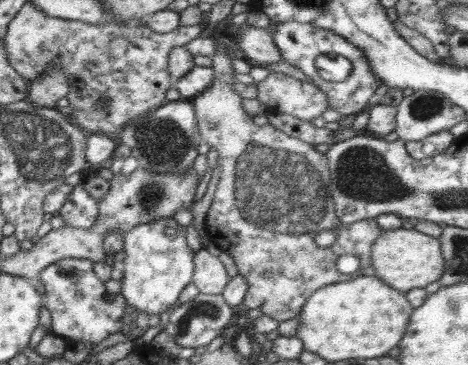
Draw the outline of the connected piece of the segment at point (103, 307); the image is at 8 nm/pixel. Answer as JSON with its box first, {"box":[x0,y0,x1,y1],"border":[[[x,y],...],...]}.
{"box":[39,258,126,348],"border":[[[66,258],[50,265],[40,273],[39,280],[44,285],[44,308],[50,312],[52,318],[52,333],[59,335],[66,342],[68,348],[73,347],[78,342],[92,343],[93,346],[104,341],[112,333],[122,331],[122,318],[124,318],[124,308],[126,302],[121,294],[110,295],[112,301],[107,301],[107,290],[103,283],[94,273],[94,262],[88,259]]]}

